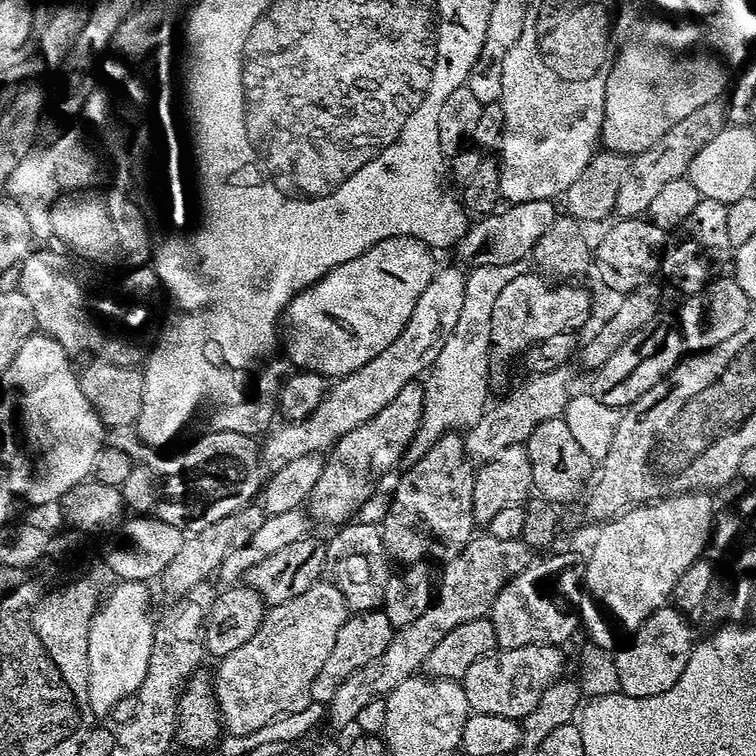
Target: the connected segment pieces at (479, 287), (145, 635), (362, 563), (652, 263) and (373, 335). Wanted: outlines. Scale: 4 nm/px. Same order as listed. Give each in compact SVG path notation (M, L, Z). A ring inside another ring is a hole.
M523 263L502 266L477 264L465 275L466 294L462 298L462 314L458 314L458 326L454 326L450 338L446 338L446 346L442 346L442 351L428 369L422 384L424 413L416 436L409 442L407 450L412 460L422 458L422 454L426 454L426 450L430 450L434 442L438 442L438 438L446 433L473 428L489 407L492 351L490 314L494 314L494 302L498 294L502 294L506 285L514 282L514 278L518 278L525 270Z
M120 580L112 588L112 593L103 597L94 618L90 622L88 639L88 701L97 717L107 717L114 705L127 696L135 696L146 678L146 666L150 666L152 649L153 617L148 617L148 588L143 580Z
M357 520L349 521L341 525L330 540L326 542L326 557L330 559L325 563L323 573L327 581L342 593L347 600L347 606L351 613L377 611L384 603L386 582L390 575L390 560L387 552L384 551L384 544L381 542L379 527L370 523L362 523Z
M647 218L617 219L615 223L609 223L604 237L597 244L595 241L594 272L600 275L601 282L610 291L627 294L649 283L653 279L652 275L660 272L660 262L664 259L666 247L666 232L665 229L654 226Z
M395 236L370 246L370 250L358 254L358 258L350 258L350 262L342 262L289 302L282 317L283 351L284 348L288 351L297 369L317 372L329 378L349 376L354 370L366 366L366 362L382 354L382 350L402 334L406 322L410 322L410 314L414 314L414 306L418 298L422 298L422 290L426 290L432 281L432 256L433 249L421 240Z

